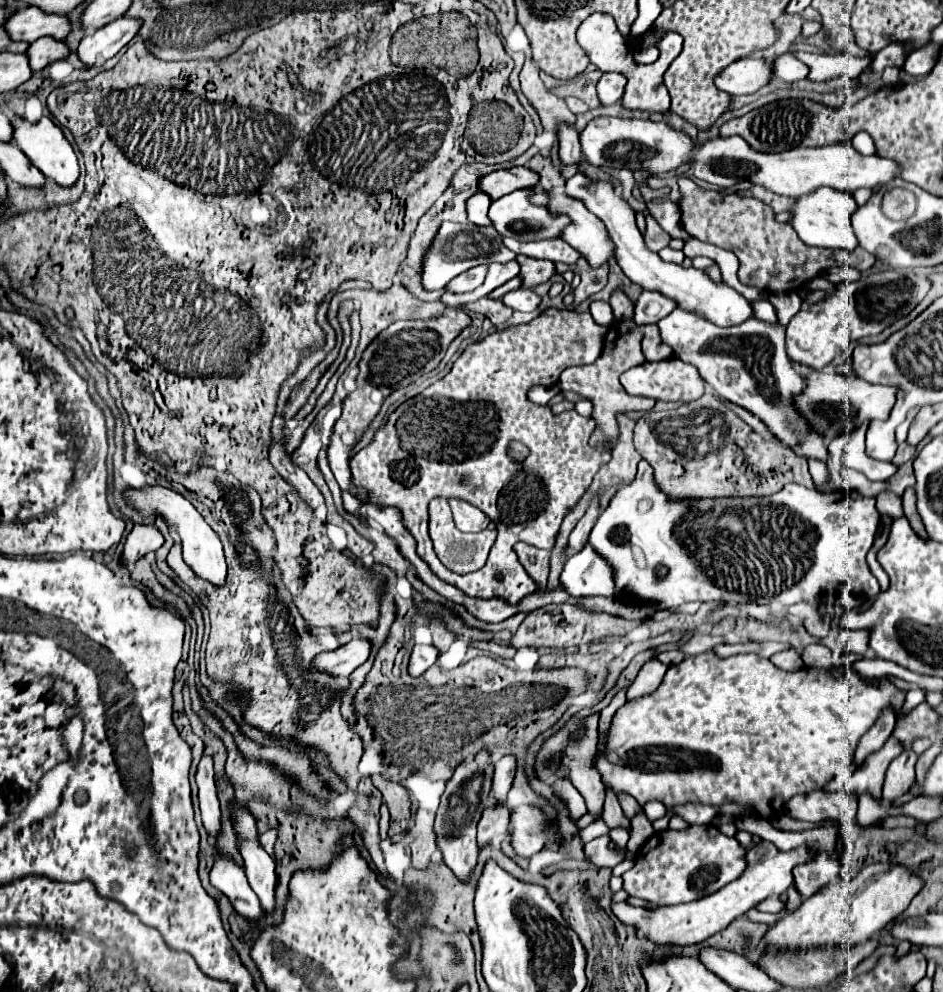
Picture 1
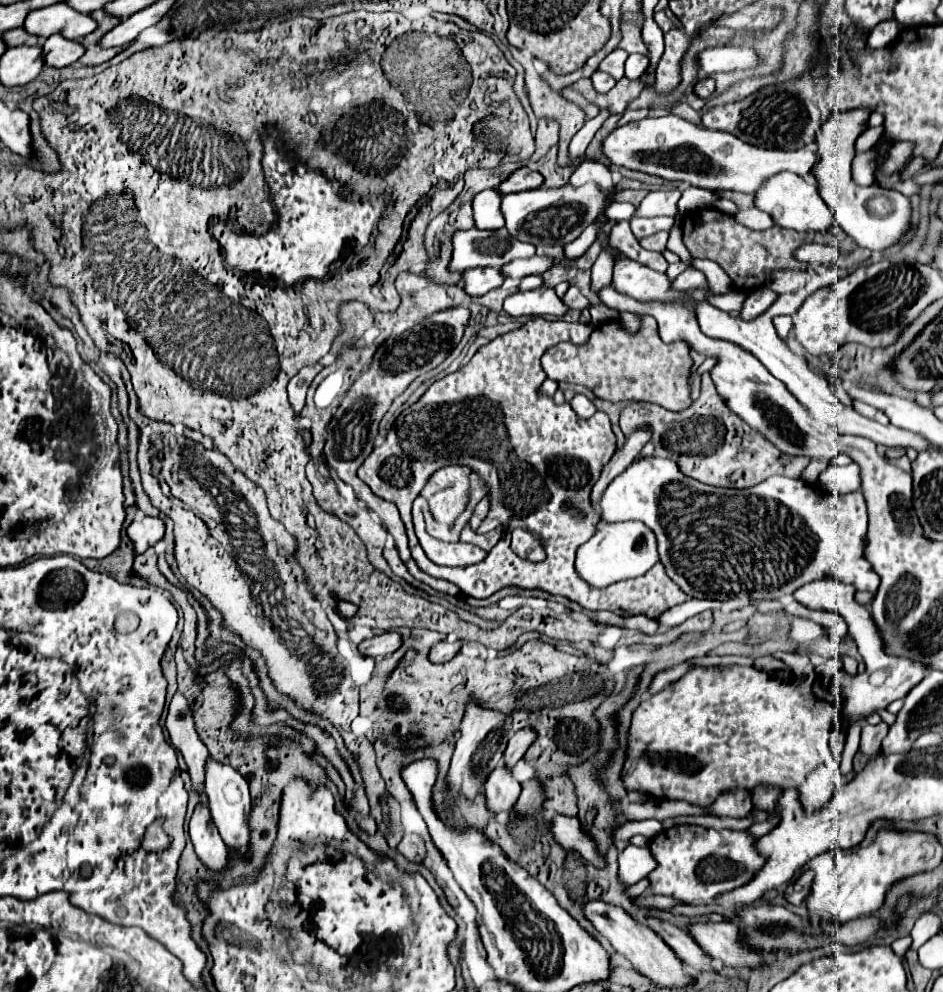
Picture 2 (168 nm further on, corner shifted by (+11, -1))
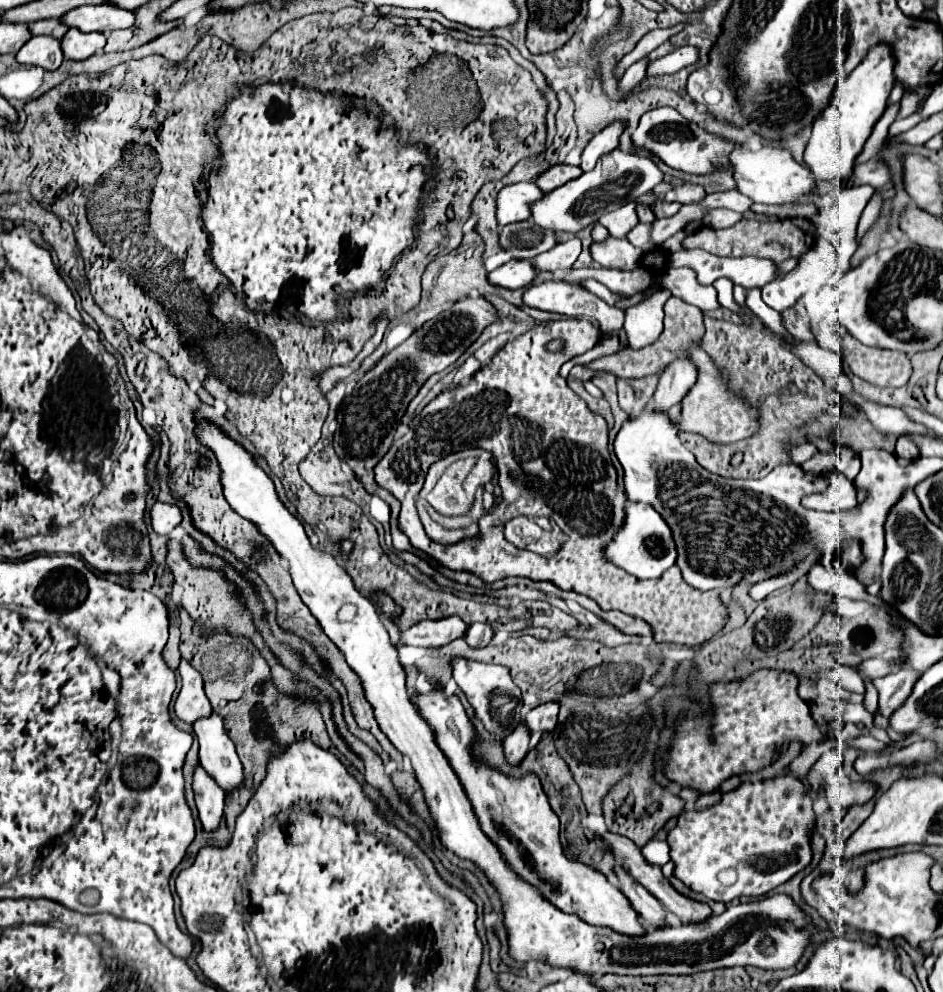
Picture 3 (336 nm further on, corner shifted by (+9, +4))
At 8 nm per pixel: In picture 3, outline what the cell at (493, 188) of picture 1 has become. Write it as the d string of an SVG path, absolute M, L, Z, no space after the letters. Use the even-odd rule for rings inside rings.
M556 164L552 168L548 168L542 176L538 176L538 180L534 184L538 184L538 188L542 188L542 192L550 192L562 184L566 184L568 180L574 180L582 174L582 170L578 166L568 166L568 164Z

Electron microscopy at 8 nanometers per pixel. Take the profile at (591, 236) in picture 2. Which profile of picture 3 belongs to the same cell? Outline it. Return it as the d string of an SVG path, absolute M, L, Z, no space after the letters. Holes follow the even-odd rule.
M636 202L634 204L626 204L620 210L614 210L610 214L604 214L600 218L600 224L604 228L608 228L610 236L614 236L614 238L626 238L626 234L630 232L630 220L638 220L634 206L636 206Z

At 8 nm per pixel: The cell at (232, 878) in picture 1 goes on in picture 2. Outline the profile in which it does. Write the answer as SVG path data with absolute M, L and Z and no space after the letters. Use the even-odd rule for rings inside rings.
M198 803L192 813L190 837L196 847L196 855L202 859L202 863L208 869L224 871L224 865L228 863L228 849L212 821L210 807L206 803Z

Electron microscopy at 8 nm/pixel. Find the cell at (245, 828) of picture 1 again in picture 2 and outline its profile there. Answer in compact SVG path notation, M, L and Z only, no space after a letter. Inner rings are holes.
M206 759L204 767L204 785L206 785L206 795L212 811L212 819L216 821L216 827L228 847L232 847L240 857L248 857L250 843L248 843L248 827L244 821L248 821L248 809L250 809L250 793L248 793L248 781L228 763L216 761L216 759Z

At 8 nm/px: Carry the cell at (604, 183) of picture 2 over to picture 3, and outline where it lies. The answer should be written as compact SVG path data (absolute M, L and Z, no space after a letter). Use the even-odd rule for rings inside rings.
M614 122L610 124L608 128L604 128L602 132L598 132L590 142L588 146L584 148L582 152L582 162L580 162L580 168L582 172L588 172L596 166L596 162L606 154L606 152L612 152L618 144L618 136L620 132L624 130L624 124L622 122Z

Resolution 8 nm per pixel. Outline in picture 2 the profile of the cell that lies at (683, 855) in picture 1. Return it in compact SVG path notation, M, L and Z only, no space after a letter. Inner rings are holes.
M674 825L650 841L650 851L658 861L658 867L648 875L650 889L658 895L670 895L690 905L710 903L720 893L750 883L756 871L764 867L766 857L756 849L756 841L758 839L750 831Z

